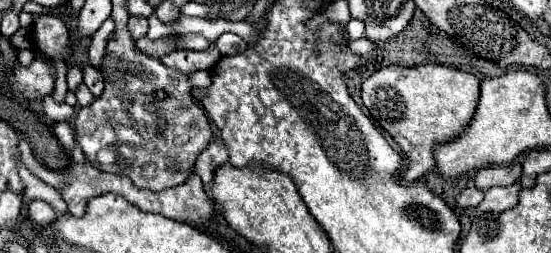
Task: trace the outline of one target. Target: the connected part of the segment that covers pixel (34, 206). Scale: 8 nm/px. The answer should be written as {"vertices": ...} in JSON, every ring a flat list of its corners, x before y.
{"vertices":[[30,201,28,205,30,217,38,223,38,225,50,225,58,215,56,211,46,203,46,201]]}

